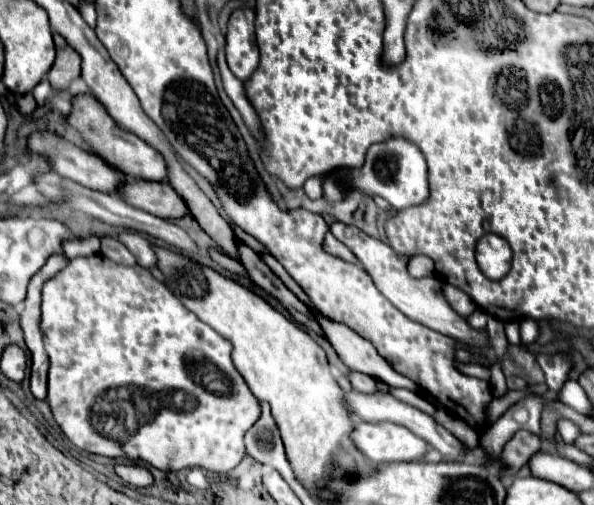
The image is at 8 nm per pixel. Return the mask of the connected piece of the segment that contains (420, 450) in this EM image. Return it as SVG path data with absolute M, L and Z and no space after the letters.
M357 422L351 438L375 466L389 462L419 462L431 448L411 430L391 422Z

